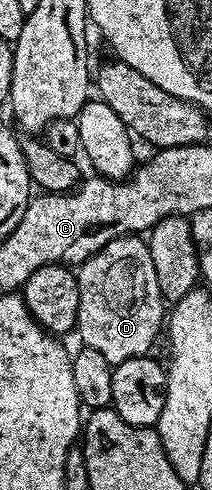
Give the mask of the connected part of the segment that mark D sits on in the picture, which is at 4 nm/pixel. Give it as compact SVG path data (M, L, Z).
M141 235L121 236L86 259L77 269L80 310L76 336L85 347L97 350L113 366L128 358L145 356L164 328L164 299L152 255Z

